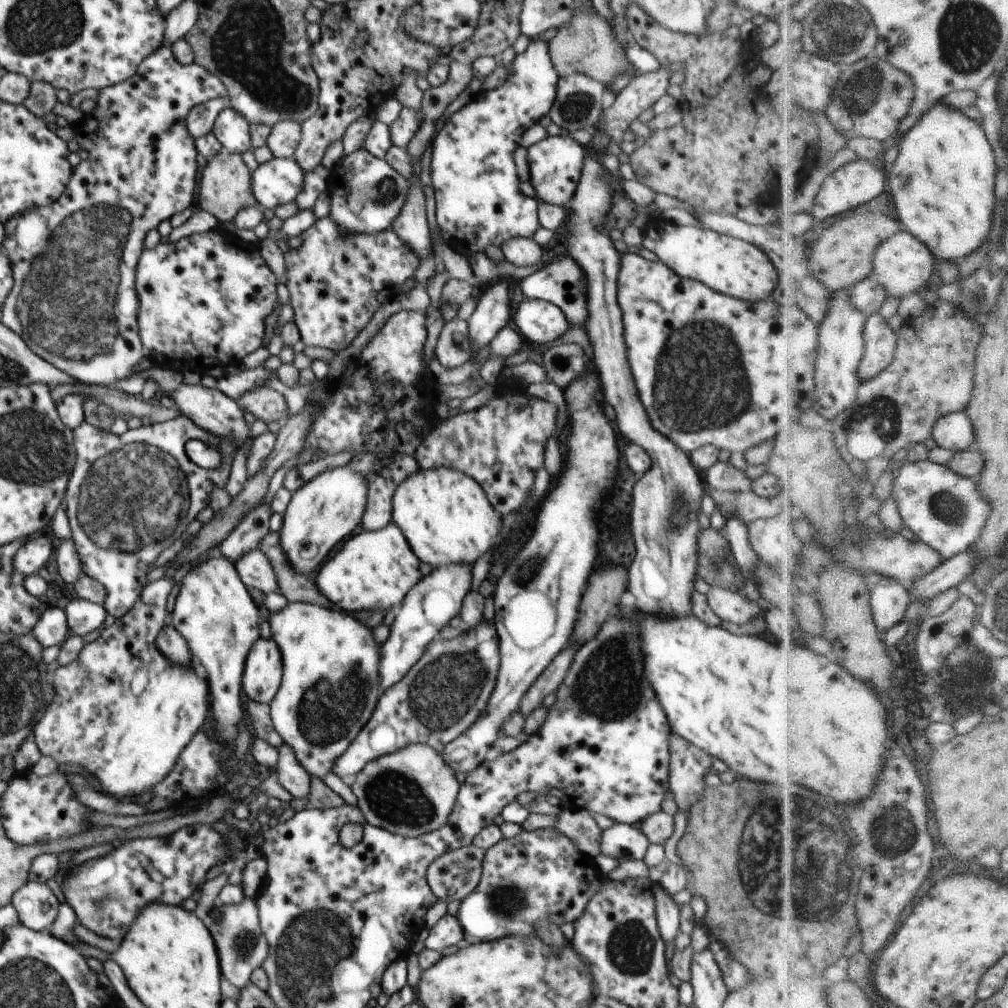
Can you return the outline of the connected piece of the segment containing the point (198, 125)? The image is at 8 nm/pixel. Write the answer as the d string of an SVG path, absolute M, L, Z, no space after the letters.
M216 97L190 109L186 119L188 132L195 139L212 132L218 115L228 106L227 97Z

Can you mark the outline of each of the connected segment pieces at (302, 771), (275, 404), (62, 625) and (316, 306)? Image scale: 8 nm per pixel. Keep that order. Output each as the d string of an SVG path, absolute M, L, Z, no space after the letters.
M282 743L279 746L279 761L272 771L278 775L279 783L287 790L289 798L304 798L308 796L310 792L309 772L298 762L295 752L289 744Z
M265 385L247 390L237 403L244 413L253 414L265 423L288 416L284 395Z
M49 606L40 615L35 627L31 630L31 634L43 648L46 648L48 646L58 646L66 641L68 629L65 610Z
M330 215L319 218L298 237L302 240L300 247L290 247L283 254L286 267L285 285L295 312L293 320L304 344L328 348L334 353L349 347L378 308L404 292L404 282L414 277L420 263L419 256L391 228L374 234L354 233L351 236Z

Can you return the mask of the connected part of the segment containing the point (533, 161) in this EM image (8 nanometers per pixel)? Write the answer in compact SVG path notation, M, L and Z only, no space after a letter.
M572 136L547 137L527 148L533 195L538 201L570 208L584 164L585 148Z

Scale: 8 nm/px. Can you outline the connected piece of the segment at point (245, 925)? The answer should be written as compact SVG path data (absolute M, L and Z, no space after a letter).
M244 897L238 904L224 905L216 899L212 908L218 914L217 919L212 919L208 924L208 930L216 945L220 972L232 986L242 989L250 982L252 972L260 968L269 955L269 944L261 929L257 902L253 898Z

